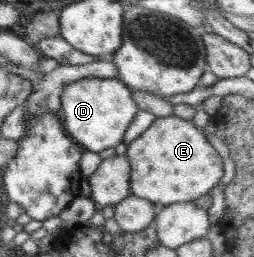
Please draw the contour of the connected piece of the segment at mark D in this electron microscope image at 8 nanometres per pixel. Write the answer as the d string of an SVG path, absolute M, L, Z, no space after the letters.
M83 78L76 82L69 82L64 85L60 98L60 117L66 134L84 150L90 152L100 153L105 148L114 148L122 143L125 132L139 110L137 103L132 98L131 89L118 78Z

